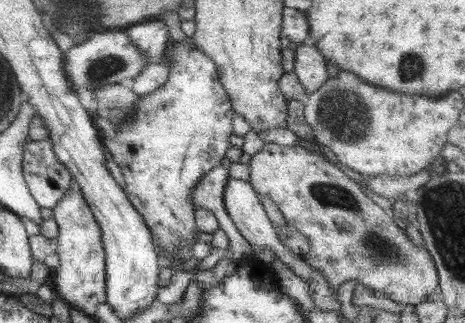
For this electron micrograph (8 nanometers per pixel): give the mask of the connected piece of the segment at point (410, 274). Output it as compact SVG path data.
M265 141L262 150L251 156L248 167L248 182L258 195L273 199L287 223L310 241L306 262L323 274L333 291L337 291L345 281L353 279L358 281L359 288L366 286L375 292L385 293L392 301L405 306L424 303L440 291L436 264L427 248L414 245L406 231L394 222L392 214L372 201L362 190L362 185L346 175L334 161L326 160L322 154L302 146L284 147Z

